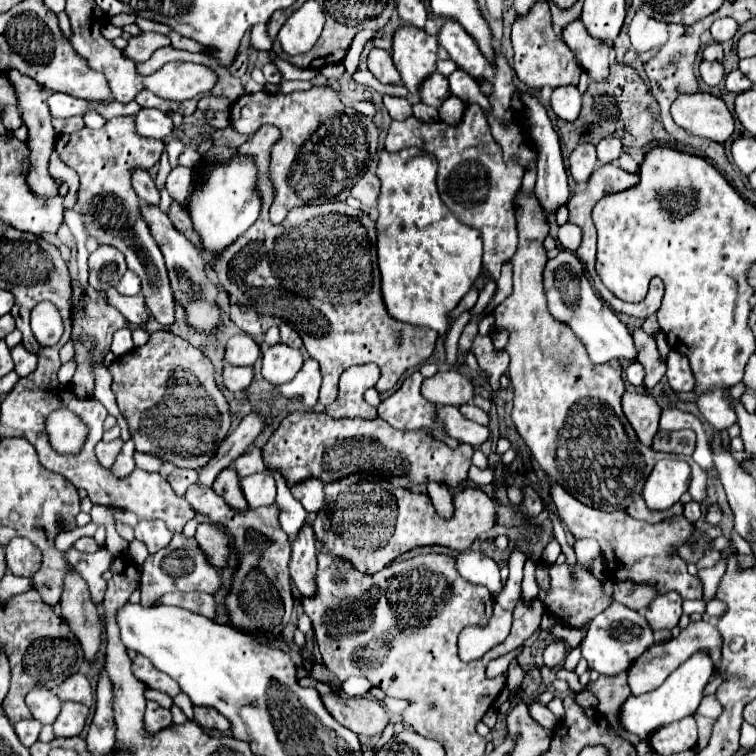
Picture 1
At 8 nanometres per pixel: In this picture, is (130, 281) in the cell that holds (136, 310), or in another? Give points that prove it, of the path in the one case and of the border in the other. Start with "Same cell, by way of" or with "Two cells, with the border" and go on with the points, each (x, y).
Two cells, with the border (116, 287), (116, 290), (120, 294), (123, 294), (124, 296), (135, 296), (141, 293)

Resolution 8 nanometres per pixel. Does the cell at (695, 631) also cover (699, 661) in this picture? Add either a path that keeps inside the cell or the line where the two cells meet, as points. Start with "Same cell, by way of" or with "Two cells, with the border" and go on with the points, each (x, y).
Two cells, with the border (633, 695), (644, 695), (652, 692), (652, 690), (657, 690), (678, 666), (684, 664), (698, 650), (708, 649), (713, 663), (718, 664)

